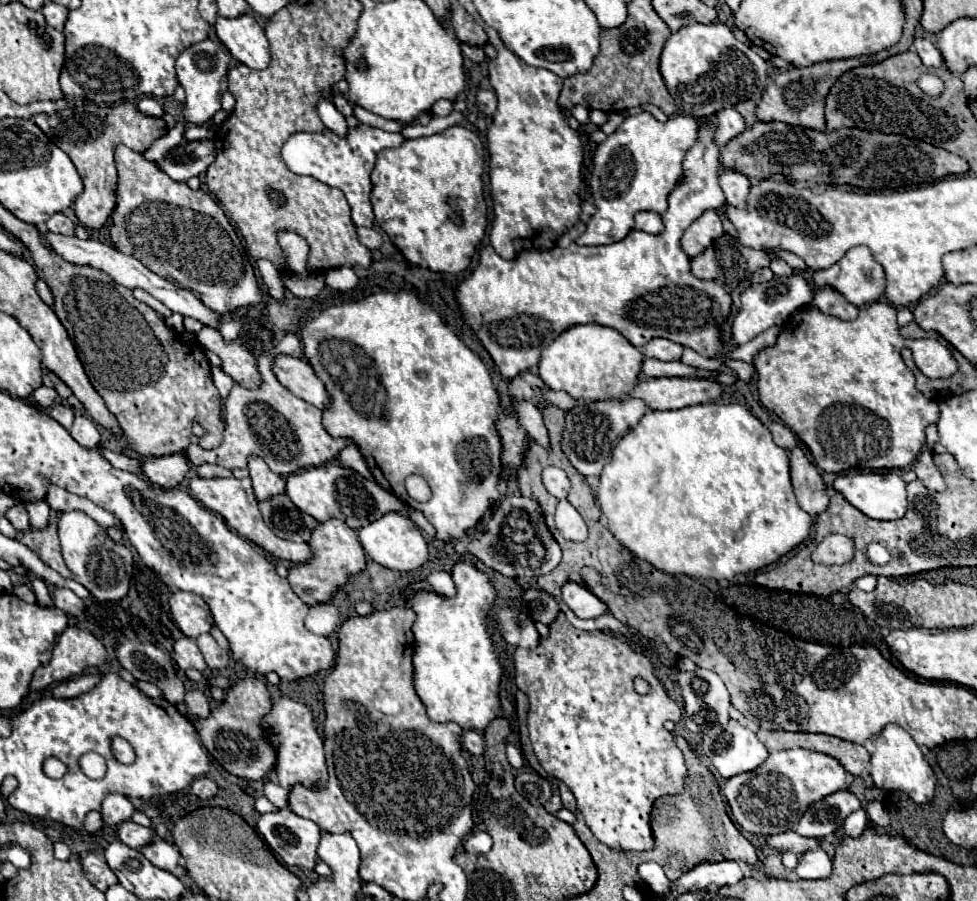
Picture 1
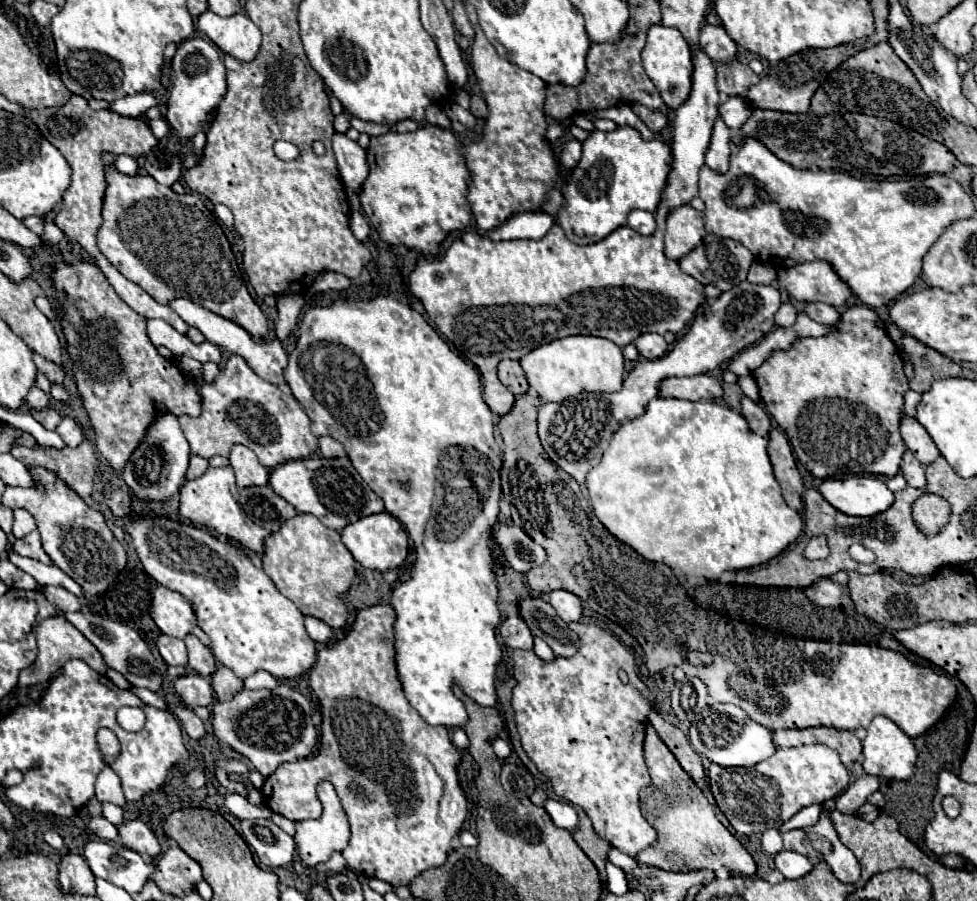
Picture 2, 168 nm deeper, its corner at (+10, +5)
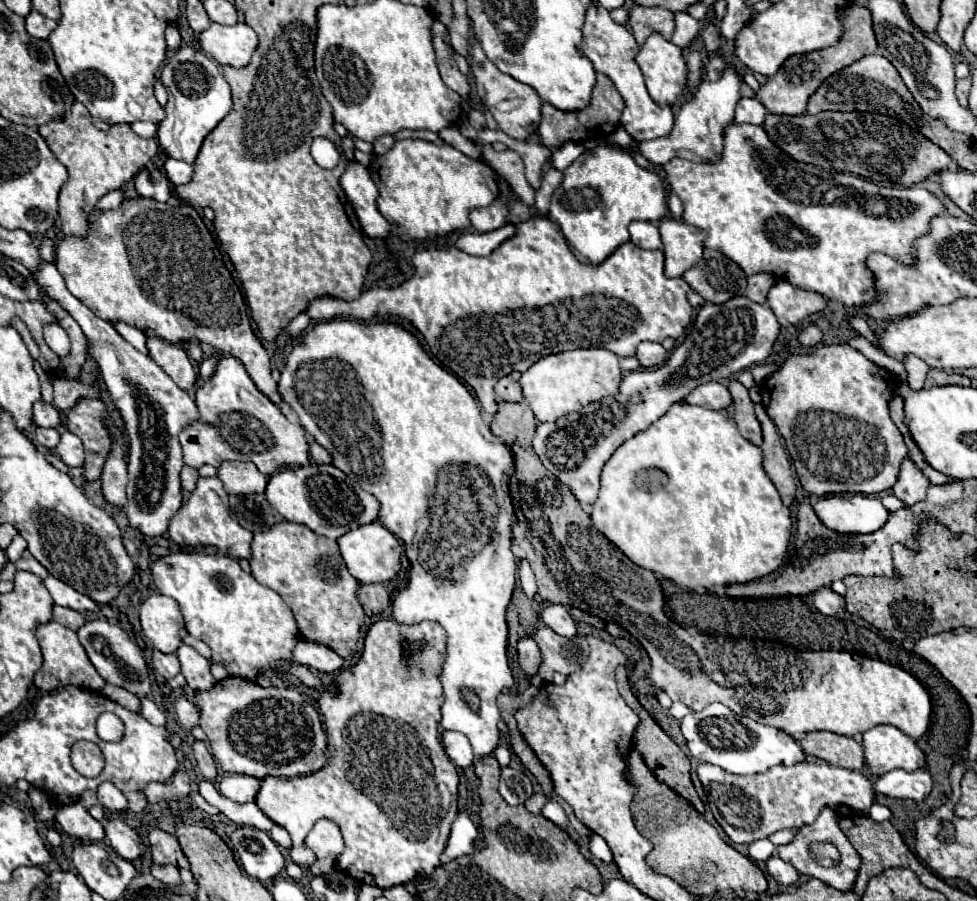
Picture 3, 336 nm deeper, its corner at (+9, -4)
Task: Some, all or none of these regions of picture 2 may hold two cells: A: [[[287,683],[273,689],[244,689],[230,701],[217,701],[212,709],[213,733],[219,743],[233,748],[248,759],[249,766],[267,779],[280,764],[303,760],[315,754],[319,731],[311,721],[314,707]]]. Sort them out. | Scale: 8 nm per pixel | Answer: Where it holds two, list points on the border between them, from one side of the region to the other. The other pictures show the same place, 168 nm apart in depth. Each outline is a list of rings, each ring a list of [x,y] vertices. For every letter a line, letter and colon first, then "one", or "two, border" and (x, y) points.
A: one

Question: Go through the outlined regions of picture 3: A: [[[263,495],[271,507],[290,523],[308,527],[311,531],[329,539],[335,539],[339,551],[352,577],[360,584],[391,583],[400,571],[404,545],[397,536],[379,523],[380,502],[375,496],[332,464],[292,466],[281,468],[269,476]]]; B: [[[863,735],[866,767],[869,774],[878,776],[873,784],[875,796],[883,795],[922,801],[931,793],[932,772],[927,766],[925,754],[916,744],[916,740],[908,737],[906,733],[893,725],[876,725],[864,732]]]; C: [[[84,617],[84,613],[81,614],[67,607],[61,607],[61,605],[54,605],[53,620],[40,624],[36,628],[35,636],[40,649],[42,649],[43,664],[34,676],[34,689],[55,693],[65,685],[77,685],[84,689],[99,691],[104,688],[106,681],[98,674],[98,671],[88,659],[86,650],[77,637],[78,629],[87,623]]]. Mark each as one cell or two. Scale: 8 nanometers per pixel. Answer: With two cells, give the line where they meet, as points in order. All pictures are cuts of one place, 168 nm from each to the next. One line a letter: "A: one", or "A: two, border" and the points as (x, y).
A: two, border (377, 520), (360, 524), (344, 532), (336, 539)
B: two, border (926, 766), (923, 765), (914, 770), (894, 768), (878, 776)
C: two, border (52, 620), (57, 620), (77, 631)

